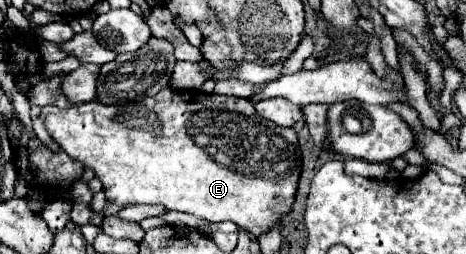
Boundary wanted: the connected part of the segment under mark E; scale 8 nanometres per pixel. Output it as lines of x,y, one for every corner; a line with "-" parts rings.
166,86
156,96
144,98
138,104
104,106
92,100
72,104
66,110
44,106
40,120
52,140
72,160
94,170
110,204
158,204
166,210
188,212
208,222
230,220
254,238
264,234
292,208
300,176
298,136
292,128
278,128
258,116
254,104
248,104
248,100

